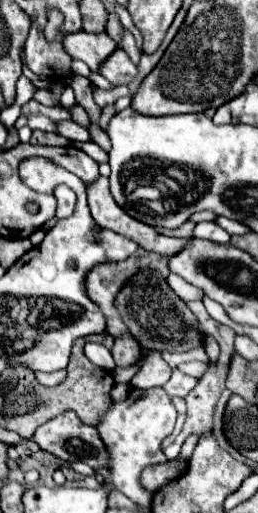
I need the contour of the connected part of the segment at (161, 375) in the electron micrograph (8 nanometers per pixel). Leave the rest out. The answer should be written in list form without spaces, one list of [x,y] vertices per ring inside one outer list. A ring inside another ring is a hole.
[[[152,354],[150,360],[144,362],[140,372],[132,378],[130,386],[136,388],[152,388],[152,386],[164,386],[170,378],[170,366],[162,360],[162,356]]]

